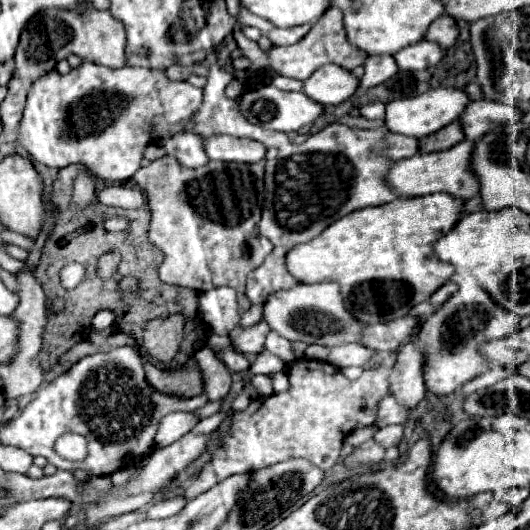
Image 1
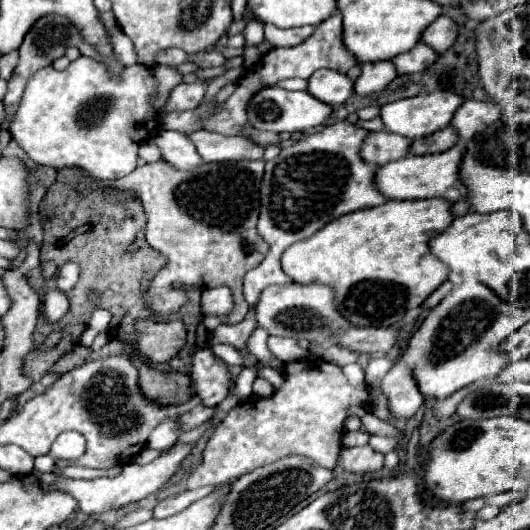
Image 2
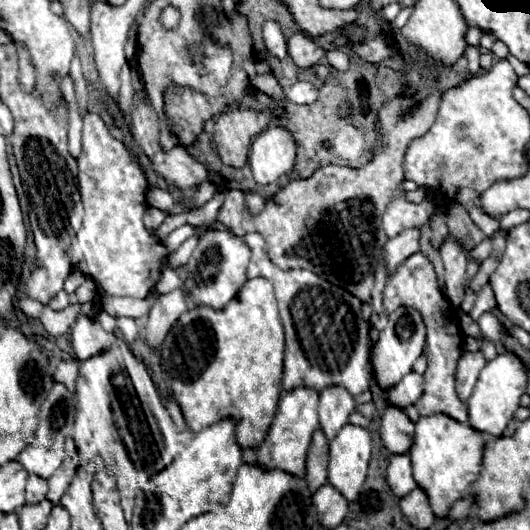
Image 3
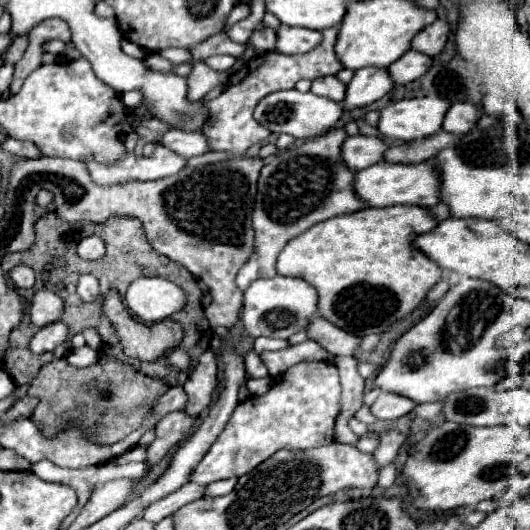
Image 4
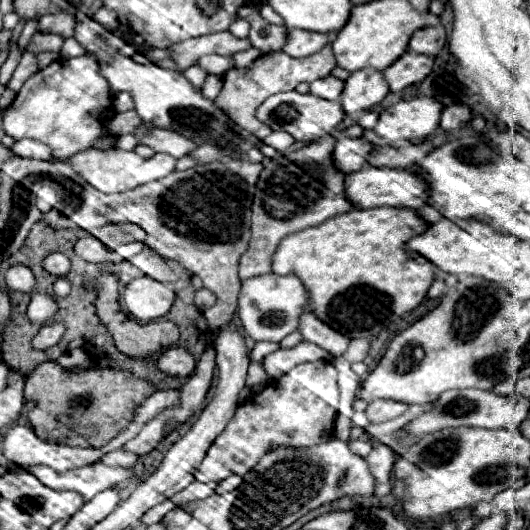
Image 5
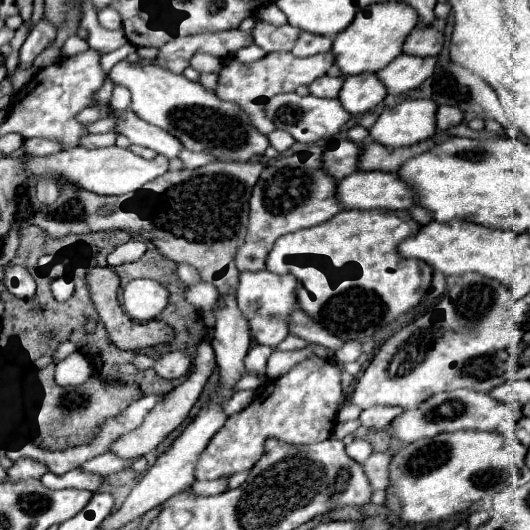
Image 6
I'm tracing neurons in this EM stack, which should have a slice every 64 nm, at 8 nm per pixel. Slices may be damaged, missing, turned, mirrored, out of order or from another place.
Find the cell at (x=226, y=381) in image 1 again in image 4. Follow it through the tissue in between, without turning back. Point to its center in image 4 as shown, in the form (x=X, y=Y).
(x=200, y=388)

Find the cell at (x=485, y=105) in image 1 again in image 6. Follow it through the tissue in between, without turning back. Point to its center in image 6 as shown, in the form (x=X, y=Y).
(x=447, y=116)

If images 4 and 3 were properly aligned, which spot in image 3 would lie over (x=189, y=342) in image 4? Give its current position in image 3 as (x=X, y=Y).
(x=221, y=166)

